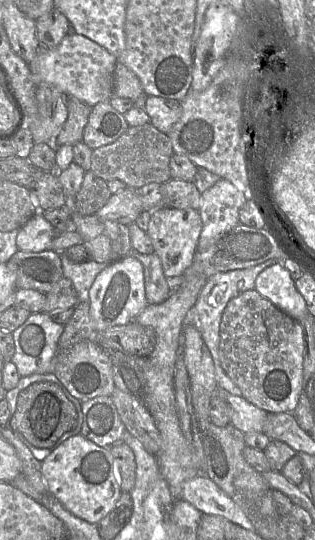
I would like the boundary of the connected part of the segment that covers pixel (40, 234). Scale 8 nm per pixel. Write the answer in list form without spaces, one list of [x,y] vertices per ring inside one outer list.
[[[37,212],[18,230],[16,245],[21,251],[42,252],[51,250],[54,237],[55,228],[45,220],[41,212]]]

